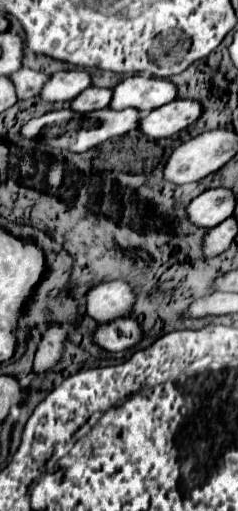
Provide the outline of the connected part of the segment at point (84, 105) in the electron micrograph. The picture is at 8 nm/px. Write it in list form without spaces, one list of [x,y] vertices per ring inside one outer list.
[[[89,87],[71,101],[71,107],[73,107],[73,111],[81,111],[81,113],[93,111],[93,109],[103,109],[103,107],[109,107],[111,97],[113,97],[113,89]]]

